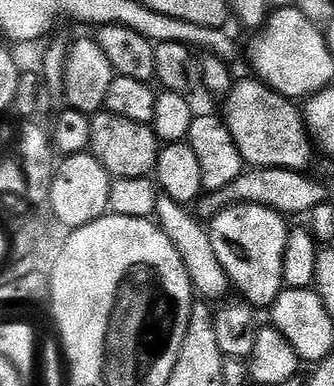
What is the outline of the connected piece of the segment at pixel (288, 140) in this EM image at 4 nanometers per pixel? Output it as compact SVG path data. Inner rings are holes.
M271 89L261 96L263 106L263 128L233 128L228 126L228 132L240 152L241 159L253 168L283 168L293 171L305 169L313 158L315 146L310 136L304 115L300 107L286 96Z

